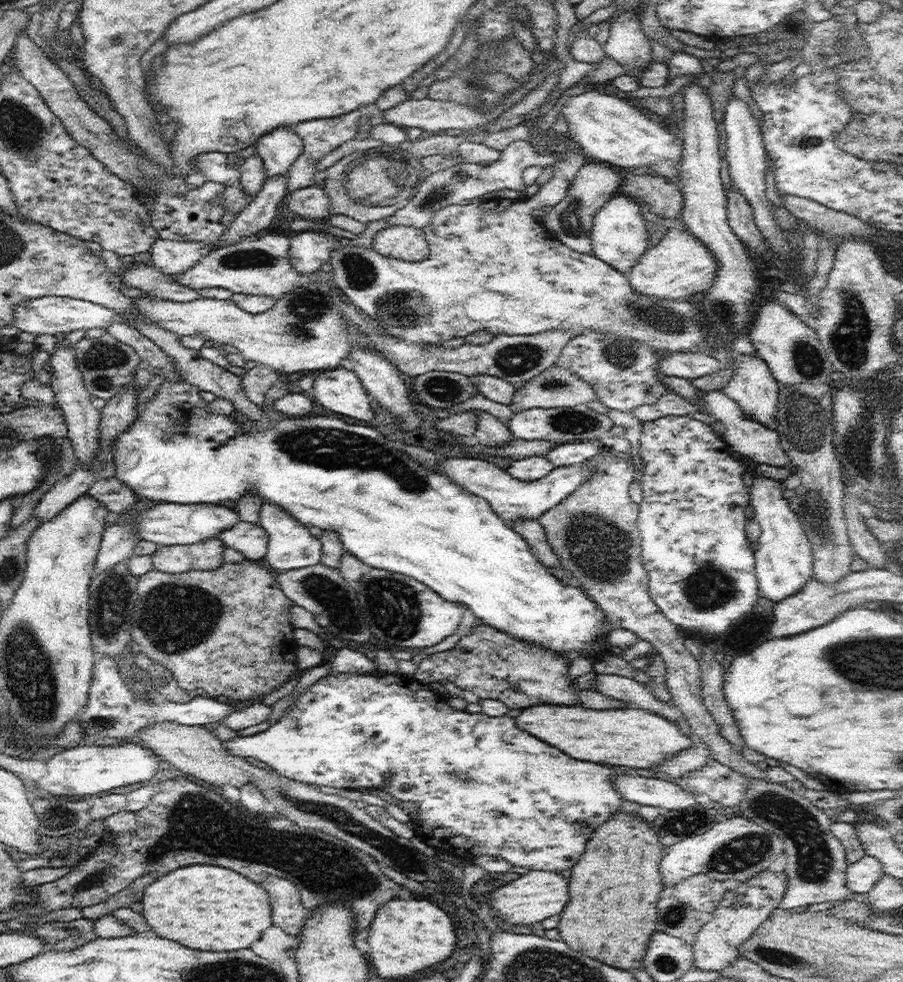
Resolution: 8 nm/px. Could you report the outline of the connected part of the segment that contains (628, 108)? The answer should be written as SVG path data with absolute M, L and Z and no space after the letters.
M594 88L570 96L562 106L561 116L568 123L570 138L586 156L624 168L652 166L648 173L670 180L676 174L679 176L683 137L674 130L666 132L658 121L654 122L641 111L630 100L598 92Z

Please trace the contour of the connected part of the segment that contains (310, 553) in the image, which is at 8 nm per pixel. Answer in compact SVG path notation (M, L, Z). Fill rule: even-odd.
M263 501L260 509L260 526L268 535L267 553L263 562L274 572L304 568L321 562L321 542L310 534L307 526L300 524L284 508L270 501Z

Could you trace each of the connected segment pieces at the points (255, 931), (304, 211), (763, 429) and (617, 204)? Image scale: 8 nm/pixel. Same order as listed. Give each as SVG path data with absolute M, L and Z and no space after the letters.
M184 866L149 884L142 900L143 916L152 930L194 950L250 948L272 926L272 908L266 890L238 872L220 866Z
M316 184L291 192L283 198L283 204L299 218L326 221L326 217L329 216L330 199L326 191Z
M705 391L702 393L703 407L714 420L720 420L724 425L724 436L726 444L732 452L737 452L745 458L757 462L779 468L791 470L792 474L798 475L798 469L794 467L794 463L790 461L790 457L786 455L779 441L779 434L776 429L760 424L753 419L746 419L745 413L739 407L739 404L731 399L724 391Z
M618 192L593 218L591 245L593 256L621 273L628 274L649 248L649 232L642 217L643 202Z

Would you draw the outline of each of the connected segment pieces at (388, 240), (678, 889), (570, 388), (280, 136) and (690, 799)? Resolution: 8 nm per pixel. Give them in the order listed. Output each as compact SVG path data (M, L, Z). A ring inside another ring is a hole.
M414 226L384 228L376 233L371 247L382 257L402 261L424 261L430 254L424 232Z
M698 872L676 883L672 896L698 912L714 912L726 891L721 880Z
M553 364L516 387L510 406L516 412L522 412L528 408L568 408L598 400L598 395L589 382L571 370Z
M278 127L273 131L262 135L256 142L257 152L263 160L267 176L273 177L278 175L286 175L290 166L298 158L303 151L303 138L296 134L293 127Z
M618 773L612 778L614 788L623 800L641 805L660 806L666 810L680 810L695 805L697 795L682 790L677 784L660 777L643 777Z

